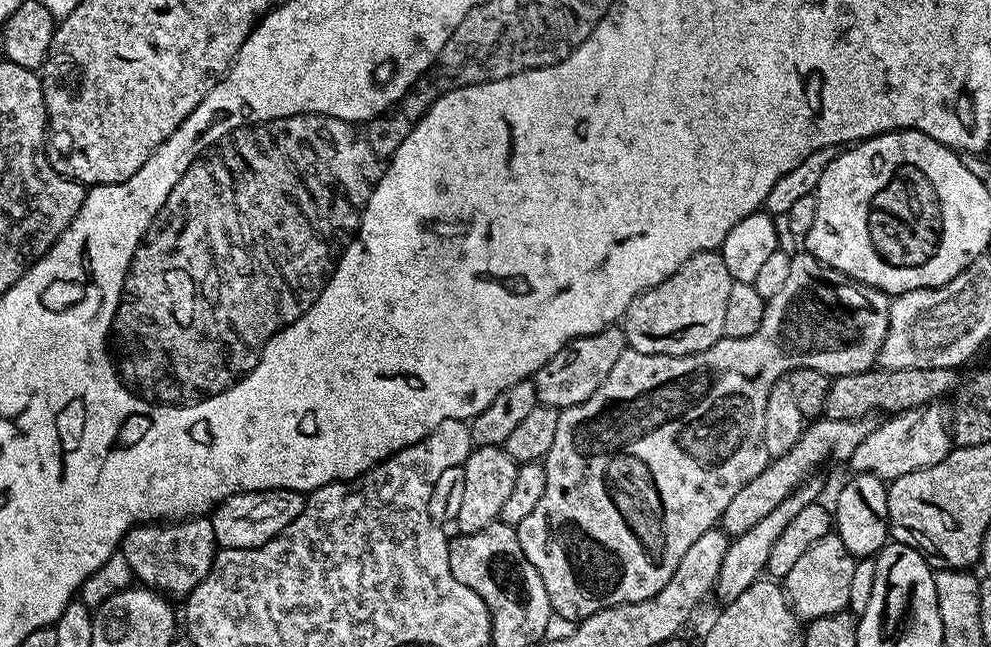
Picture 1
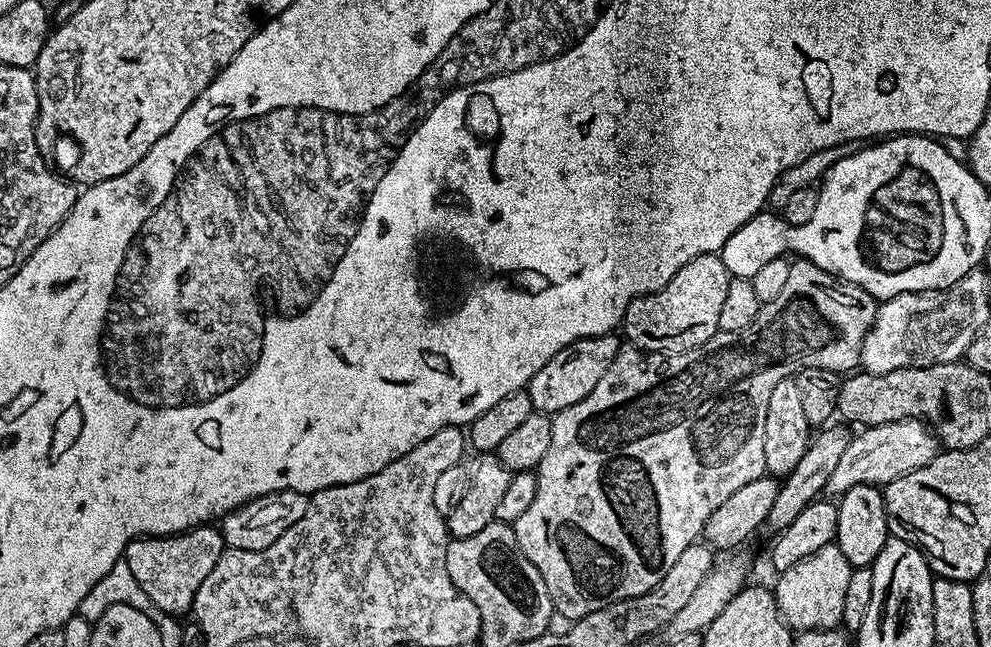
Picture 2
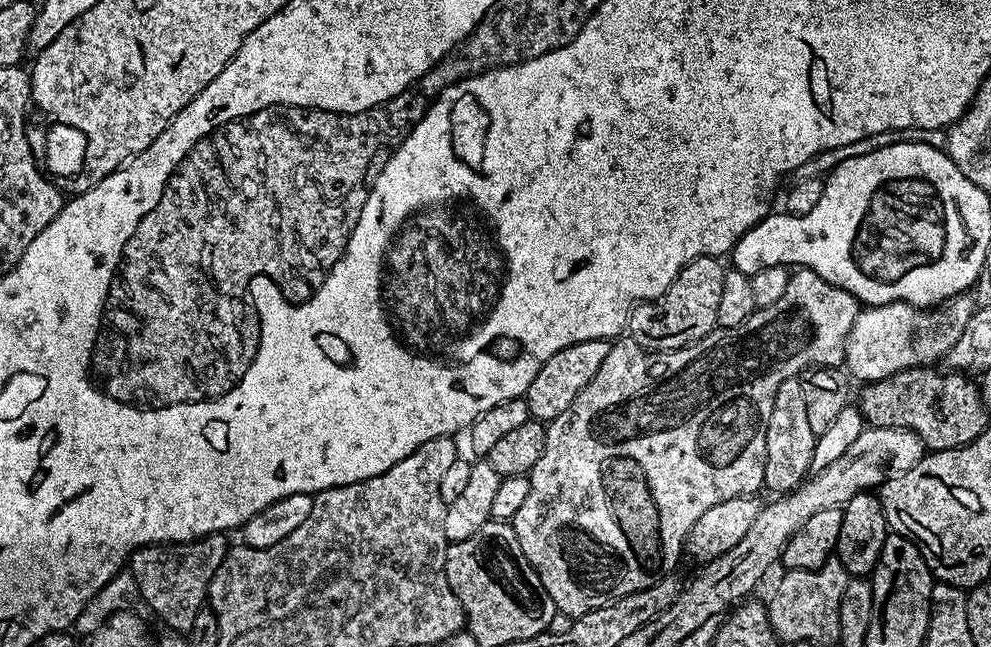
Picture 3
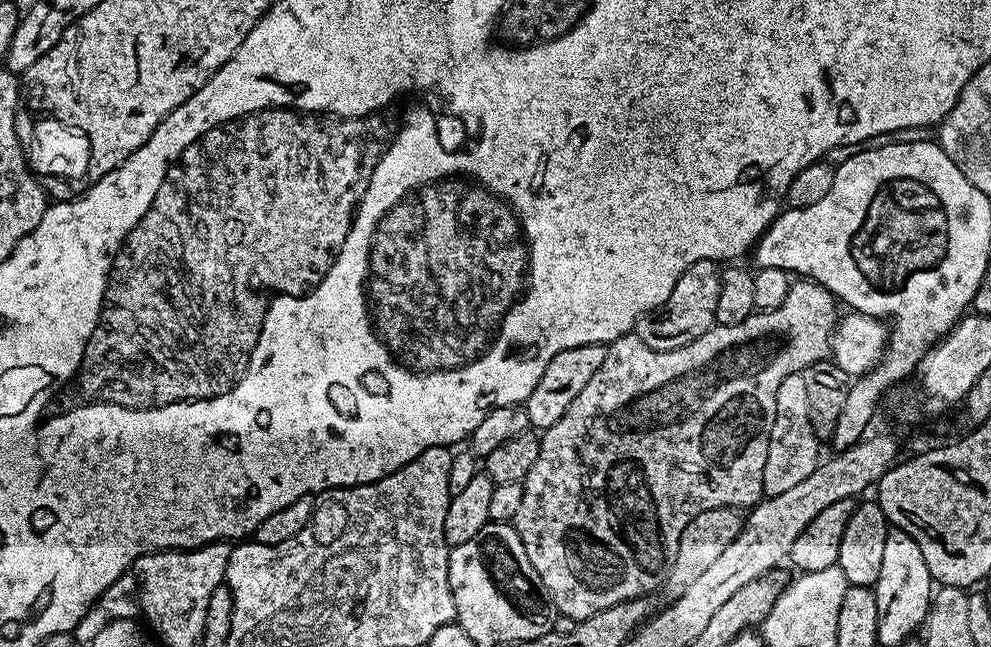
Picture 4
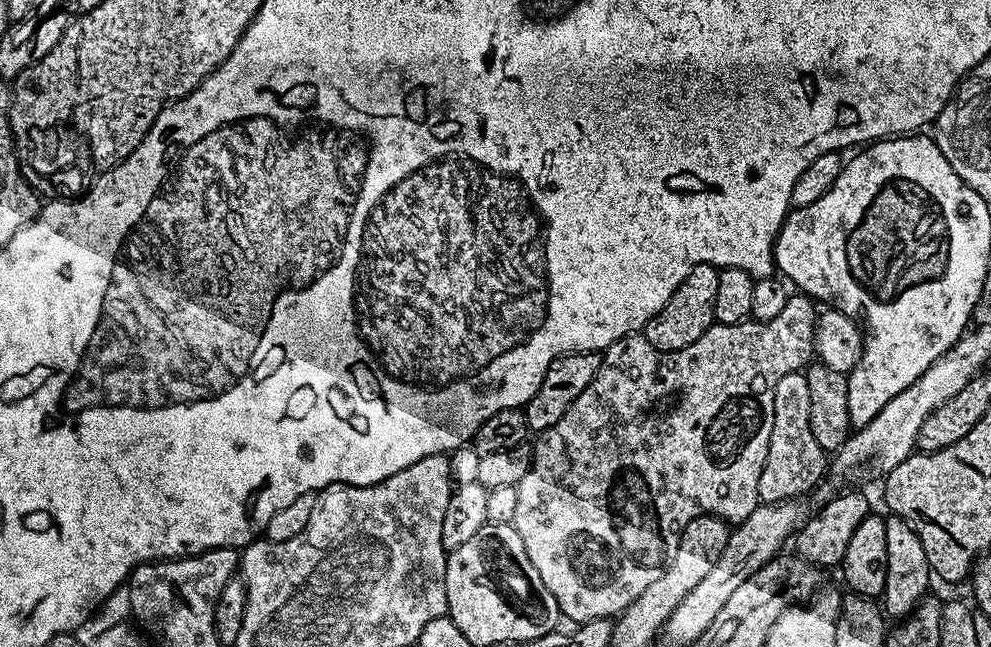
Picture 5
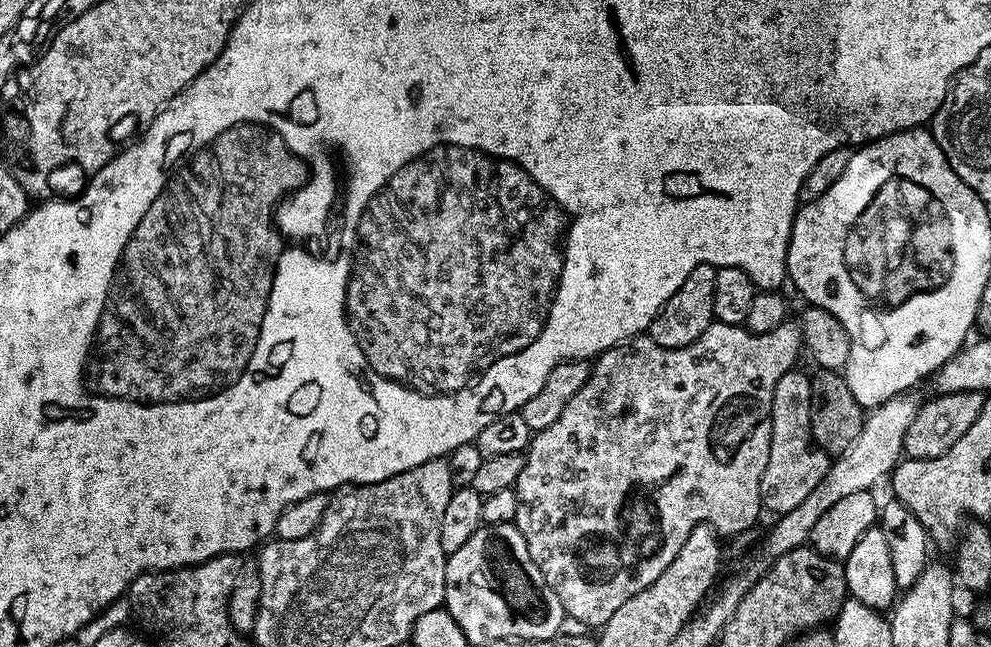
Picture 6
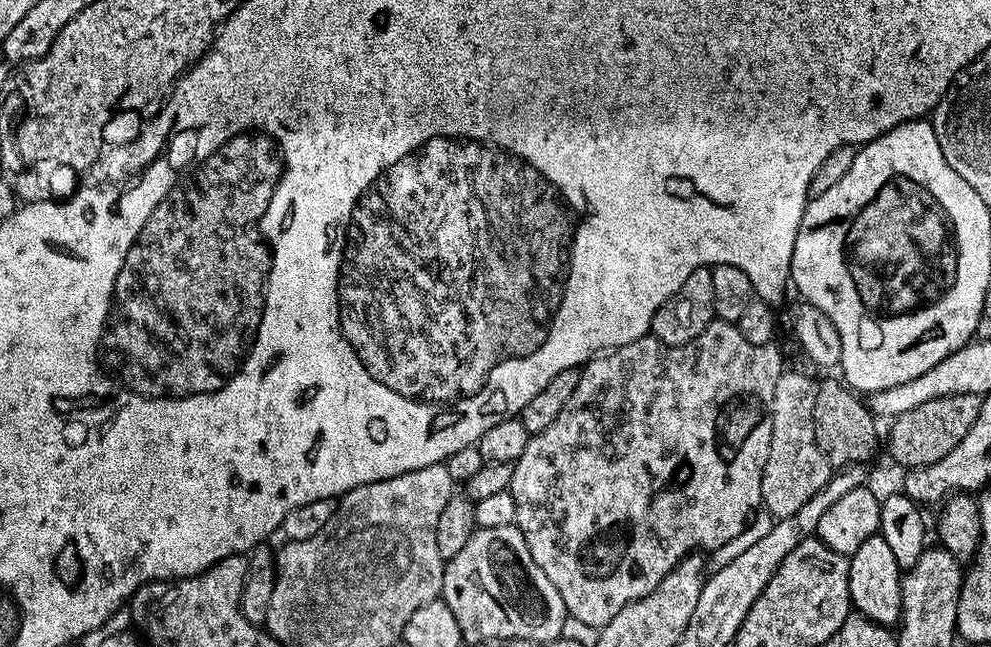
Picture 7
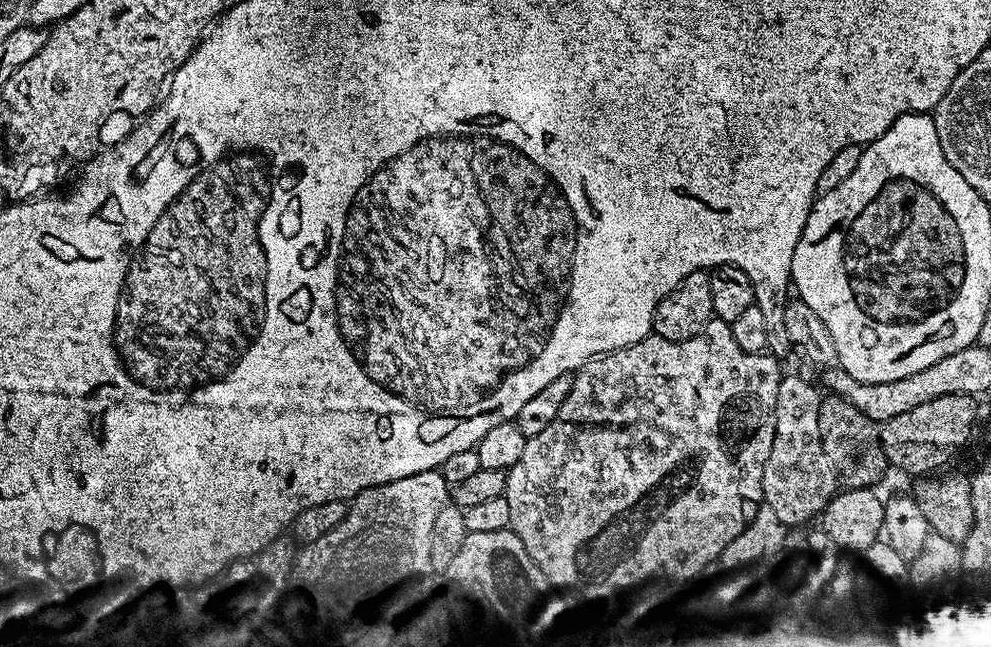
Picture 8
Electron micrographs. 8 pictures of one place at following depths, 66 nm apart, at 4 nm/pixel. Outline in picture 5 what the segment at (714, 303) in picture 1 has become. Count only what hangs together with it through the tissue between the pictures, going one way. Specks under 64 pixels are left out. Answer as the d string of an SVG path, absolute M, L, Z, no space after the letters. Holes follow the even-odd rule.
M693 264L689 267L688 276L680 283L678 290L674 290L670 302L666 302L666 306L662 306L662 310L658 310L642 330L650 346L663 352L673 352L698 342L698 338L706 334L716 318L714 298L718 291L719 273L720 269L712 264Z

